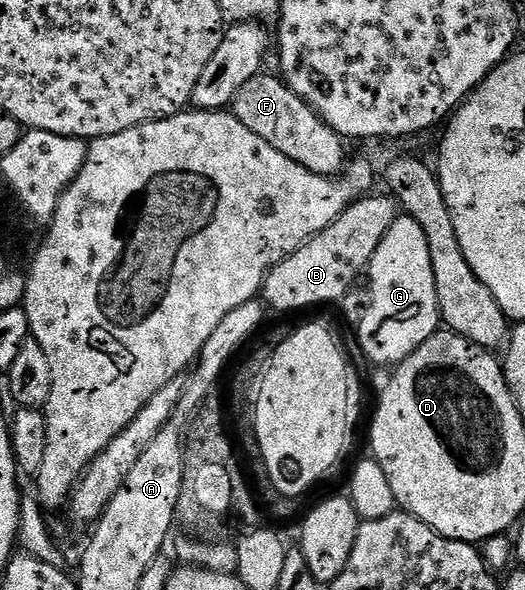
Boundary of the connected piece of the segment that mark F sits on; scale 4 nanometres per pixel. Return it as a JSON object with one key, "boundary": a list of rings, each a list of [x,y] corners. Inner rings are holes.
{"boundary":[[[260,73],[236,93],[232,104],[233,115],[252,133],[264,137],[272,149],[280,149],[284,157],[292,157],[312,173],[335,176],[343,170],[348,154],[342,148],[343,136],[336,134],[298,94],[286,86],[277,74]]]}

